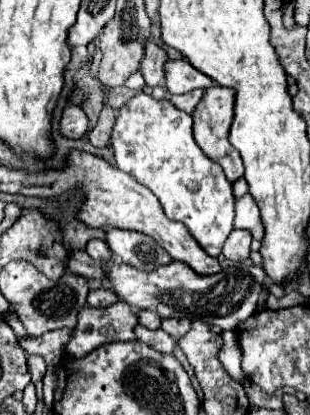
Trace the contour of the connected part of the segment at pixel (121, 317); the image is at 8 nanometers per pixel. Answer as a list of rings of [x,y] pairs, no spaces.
[[[117,301],[107,309],[83,307],[73,339],[67,345],[69,359],[83,359],[93,349],[113,341],[135,341],[137,313],[125,301]]]

